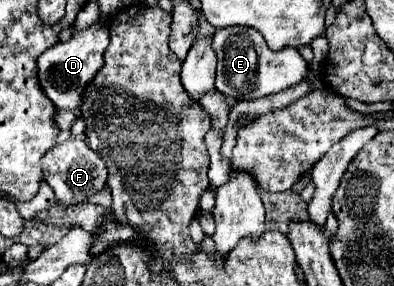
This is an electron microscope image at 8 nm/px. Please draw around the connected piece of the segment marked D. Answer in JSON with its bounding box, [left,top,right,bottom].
[37,20,109,110]

